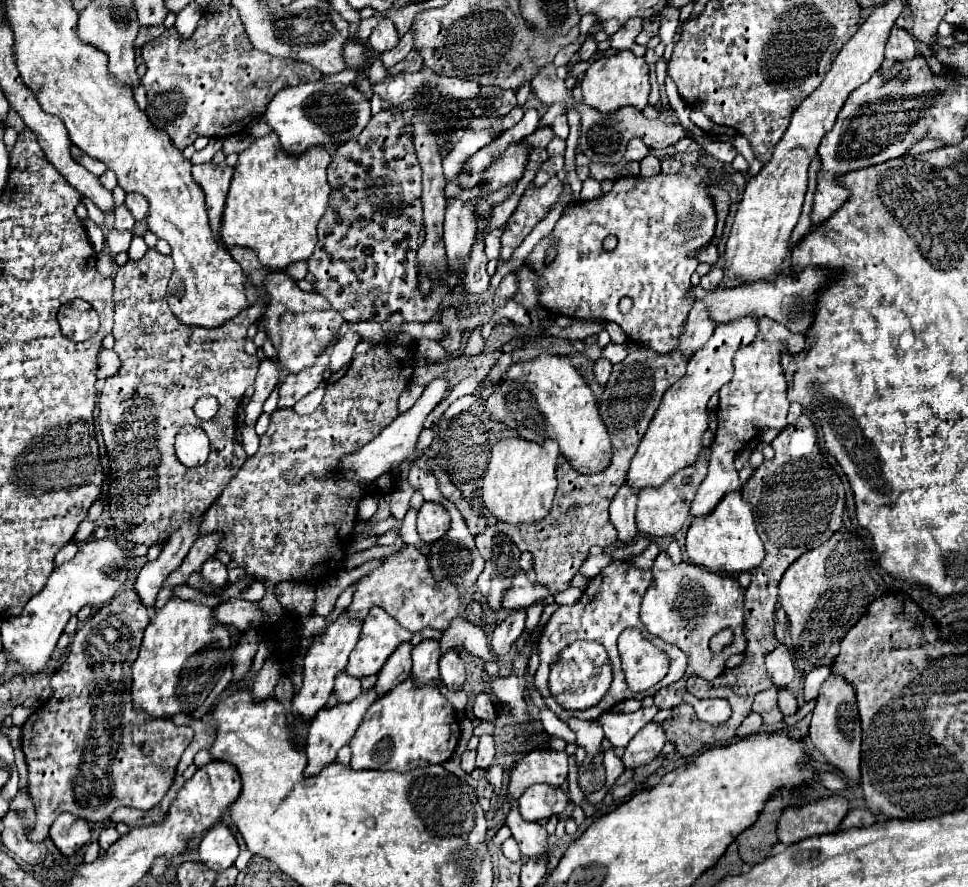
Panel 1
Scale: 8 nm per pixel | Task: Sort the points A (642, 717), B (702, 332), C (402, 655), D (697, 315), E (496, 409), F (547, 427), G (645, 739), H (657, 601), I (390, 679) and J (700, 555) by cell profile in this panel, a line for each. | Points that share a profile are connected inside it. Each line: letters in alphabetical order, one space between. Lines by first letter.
A
B D
C I
E F
G
H
J

